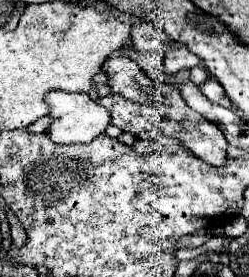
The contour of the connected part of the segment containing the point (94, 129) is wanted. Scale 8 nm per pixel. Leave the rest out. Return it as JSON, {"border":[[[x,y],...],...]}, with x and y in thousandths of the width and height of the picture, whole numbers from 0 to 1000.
{"border":[[[197,329],[189,379],[197,379],[197,422],[205,422],[205,451],[189,466],[189,487],[213,516],[237,516],[237,523],[357,516],[390,487],[406,487],[430,466],[430,451],[446,444],[438,401],[422,386],[406,386],[390,365],[373,365],[349,336]]]}

